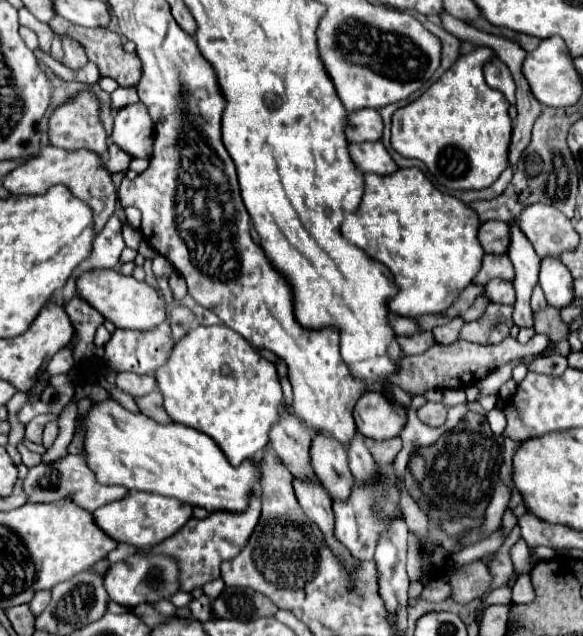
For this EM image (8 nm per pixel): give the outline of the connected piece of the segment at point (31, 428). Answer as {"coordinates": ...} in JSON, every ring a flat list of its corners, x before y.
{"coordinates":[[38,415,26,425,26,439,34,441,36,445,42,445,42,429,48,421,52,421,54,415]]}

